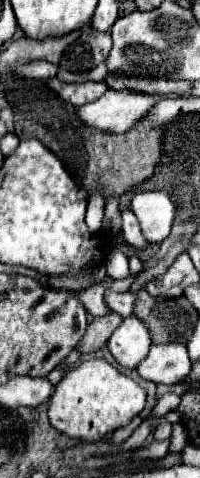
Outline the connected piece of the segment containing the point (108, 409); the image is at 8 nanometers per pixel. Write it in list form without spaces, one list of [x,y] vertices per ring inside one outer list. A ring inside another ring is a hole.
[[[90,359],[66,371],[50,397],[50,423],[66,437],[98,443],[116,429],[128,425],[146,405],[146,389],[122,375],[106,359]]]

